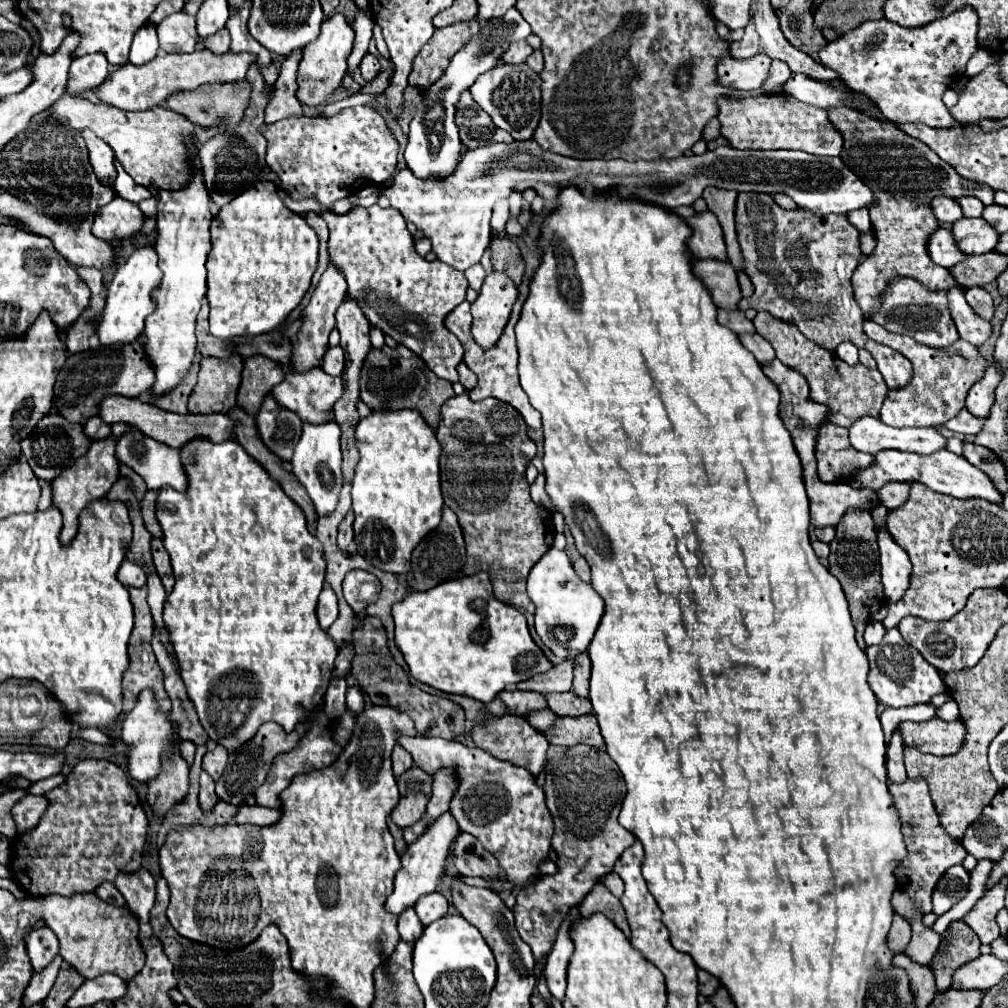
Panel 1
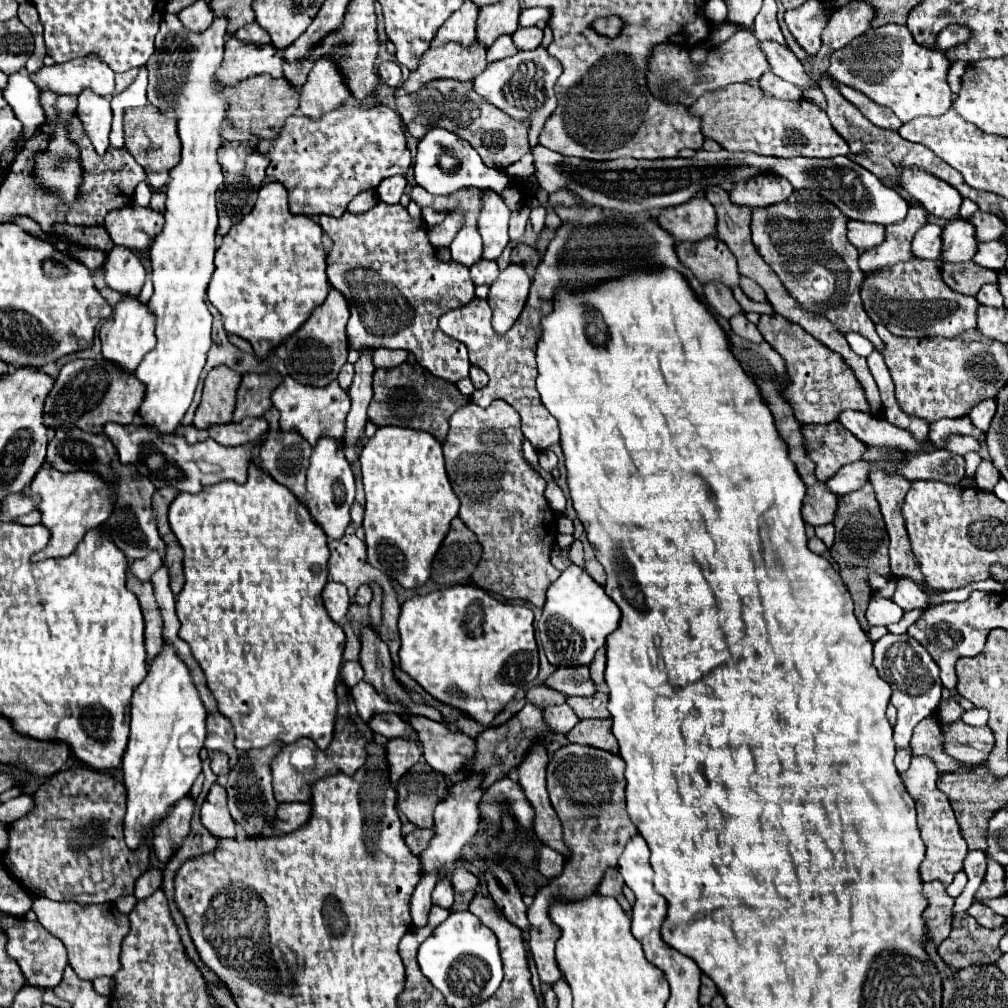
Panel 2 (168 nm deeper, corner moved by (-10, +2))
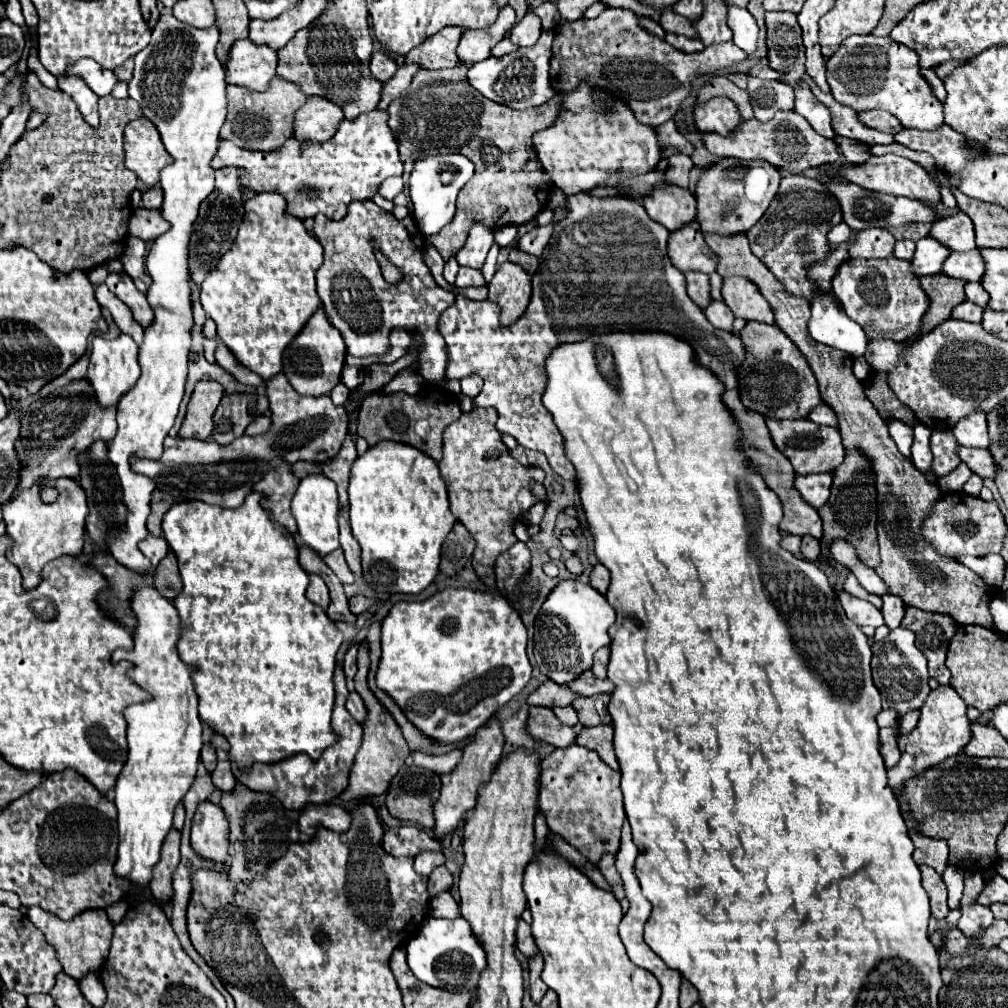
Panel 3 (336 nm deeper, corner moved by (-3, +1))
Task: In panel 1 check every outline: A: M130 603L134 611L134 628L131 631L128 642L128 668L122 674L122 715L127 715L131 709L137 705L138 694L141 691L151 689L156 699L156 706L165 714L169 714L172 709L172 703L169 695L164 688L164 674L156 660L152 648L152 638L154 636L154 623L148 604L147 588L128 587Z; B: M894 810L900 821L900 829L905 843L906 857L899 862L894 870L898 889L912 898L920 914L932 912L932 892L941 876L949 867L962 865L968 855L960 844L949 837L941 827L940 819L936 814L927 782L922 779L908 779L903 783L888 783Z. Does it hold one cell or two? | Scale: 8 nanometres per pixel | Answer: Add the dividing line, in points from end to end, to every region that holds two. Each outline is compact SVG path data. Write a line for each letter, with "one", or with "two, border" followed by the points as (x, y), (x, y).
A: one
B: one

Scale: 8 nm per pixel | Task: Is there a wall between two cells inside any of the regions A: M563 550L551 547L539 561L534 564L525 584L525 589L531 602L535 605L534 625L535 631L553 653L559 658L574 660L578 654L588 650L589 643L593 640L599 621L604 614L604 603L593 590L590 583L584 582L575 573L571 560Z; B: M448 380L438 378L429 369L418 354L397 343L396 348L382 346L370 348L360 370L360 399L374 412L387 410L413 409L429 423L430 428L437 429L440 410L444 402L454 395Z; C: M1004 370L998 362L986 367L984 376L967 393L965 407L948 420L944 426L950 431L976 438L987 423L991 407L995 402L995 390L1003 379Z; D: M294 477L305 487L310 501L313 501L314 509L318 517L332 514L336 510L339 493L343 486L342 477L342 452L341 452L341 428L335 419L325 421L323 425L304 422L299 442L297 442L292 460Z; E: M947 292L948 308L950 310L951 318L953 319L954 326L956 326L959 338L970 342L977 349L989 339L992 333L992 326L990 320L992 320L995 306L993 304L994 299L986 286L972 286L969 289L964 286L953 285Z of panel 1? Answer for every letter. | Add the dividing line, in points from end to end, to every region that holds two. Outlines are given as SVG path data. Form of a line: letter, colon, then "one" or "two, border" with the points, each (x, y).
A: one
B: one
C: two, border (965, 406), (971, 414), (986, 417)
D: one
E: two, border (966, 289), (964, 297), (968, 305), (982, 318), (989, 321)

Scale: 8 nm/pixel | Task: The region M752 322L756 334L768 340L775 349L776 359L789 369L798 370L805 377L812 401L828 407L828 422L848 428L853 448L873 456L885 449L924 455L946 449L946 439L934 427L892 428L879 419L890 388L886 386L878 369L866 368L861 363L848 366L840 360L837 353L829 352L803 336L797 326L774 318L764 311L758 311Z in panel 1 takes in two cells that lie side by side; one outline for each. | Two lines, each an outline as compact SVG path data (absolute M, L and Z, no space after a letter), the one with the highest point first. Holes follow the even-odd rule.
M758 311L752 322L756 334L768 340L775 349L776 359L789 369L798 370L805 377L809 383L812 401L828 407L828 422L849 429L858 418L880 418L881 408L890 388L886 386L878 369L866 368L861 363L848 366L840 360L837 353L829 352L803 336L797 326L774 318L772 314L764 311Z
M863 417L848 432L853 448L873 456L885 449L924 455L946 449L946 439L934 427L892 428L879 418Z

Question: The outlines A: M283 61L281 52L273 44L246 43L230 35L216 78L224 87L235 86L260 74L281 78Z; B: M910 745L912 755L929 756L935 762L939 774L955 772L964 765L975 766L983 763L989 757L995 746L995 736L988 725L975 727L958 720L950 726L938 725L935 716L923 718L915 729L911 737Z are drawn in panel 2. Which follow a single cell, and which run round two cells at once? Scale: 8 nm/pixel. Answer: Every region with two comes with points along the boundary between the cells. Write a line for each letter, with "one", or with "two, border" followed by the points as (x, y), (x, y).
A: one
B: two, border (939, 725), (939, 736), (943, 749), (962, 766)

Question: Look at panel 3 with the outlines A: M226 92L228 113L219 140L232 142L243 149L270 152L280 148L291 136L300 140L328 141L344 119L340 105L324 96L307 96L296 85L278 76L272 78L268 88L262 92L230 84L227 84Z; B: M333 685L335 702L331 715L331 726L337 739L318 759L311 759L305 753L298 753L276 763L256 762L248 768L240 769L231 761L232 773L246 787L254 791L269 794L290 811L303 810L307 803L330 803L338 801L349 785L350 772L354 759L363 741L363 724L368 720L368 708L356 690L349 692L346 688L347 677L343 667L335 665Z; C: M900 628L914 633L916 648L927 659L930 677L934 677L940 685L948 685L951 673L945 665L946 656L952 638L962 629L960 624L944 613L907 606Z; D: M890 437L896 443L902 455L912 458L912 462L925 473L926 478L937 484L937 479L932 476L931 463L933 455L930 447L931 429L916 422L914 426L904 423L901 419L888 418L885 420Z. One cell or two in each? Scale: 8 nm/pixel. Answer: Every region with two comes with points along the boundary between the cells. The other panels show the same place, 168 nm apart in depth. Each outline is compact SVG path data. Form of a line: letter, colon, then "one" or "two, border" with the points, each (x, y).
A: two, border (307, 96), (293, 114), (293, 135)
B: two, border (349, 692), (344, 703), (345, 708), (350, 716), (362, 725)
C: one
D: two, border (913, 426), (913, 440), (910, 447), (911, 457)

